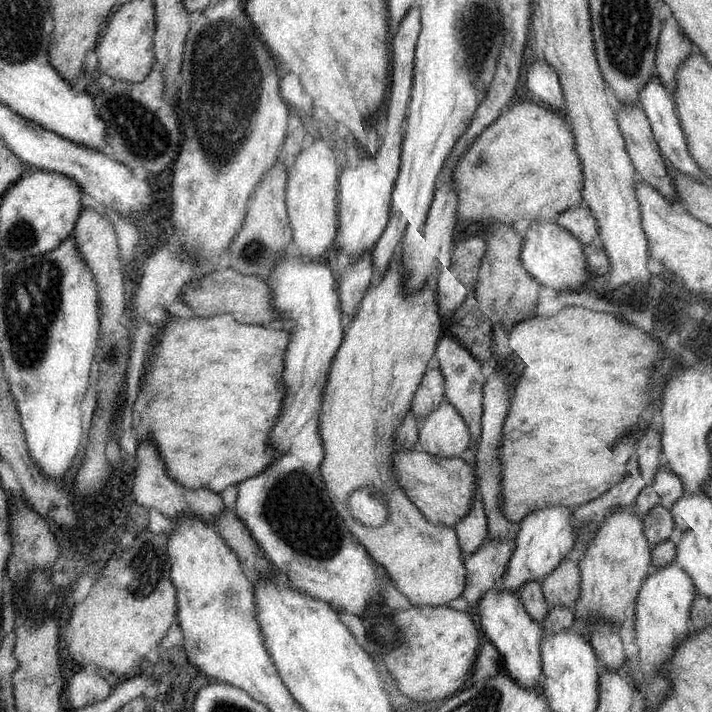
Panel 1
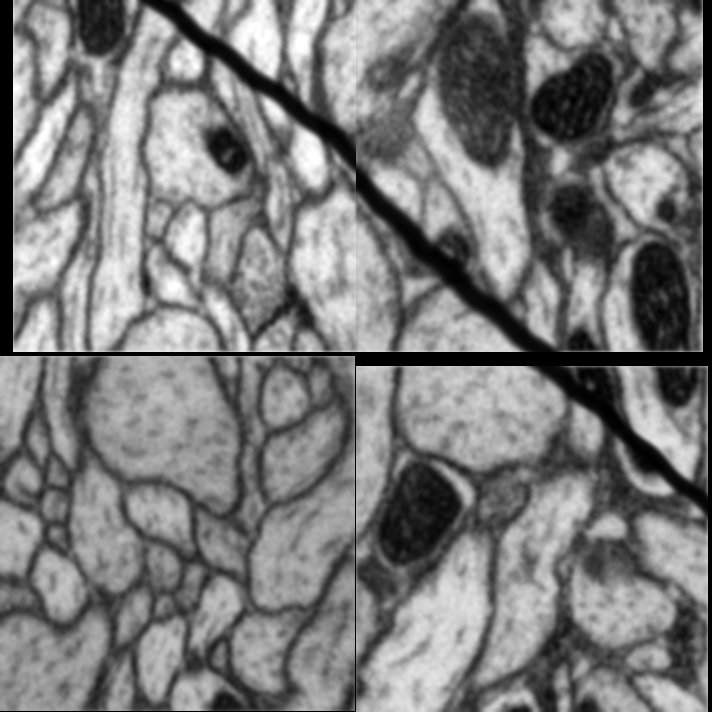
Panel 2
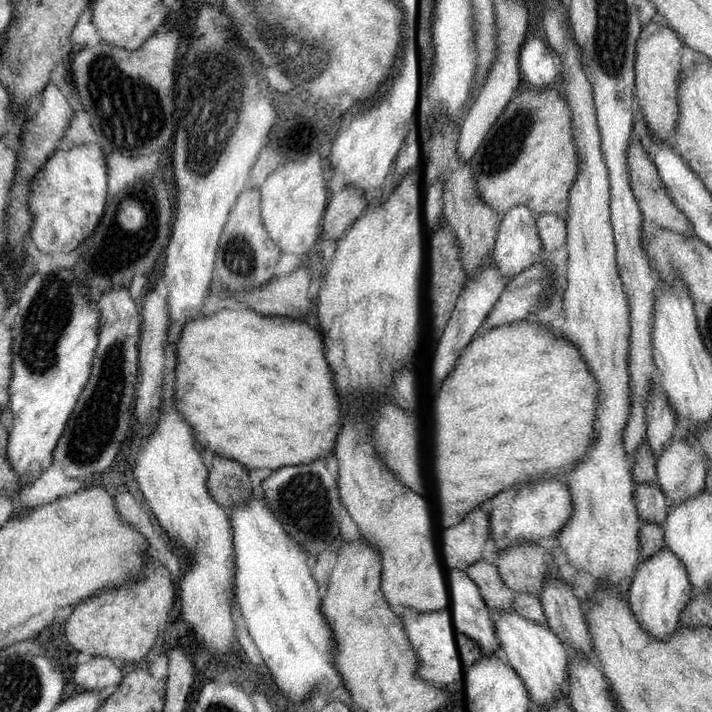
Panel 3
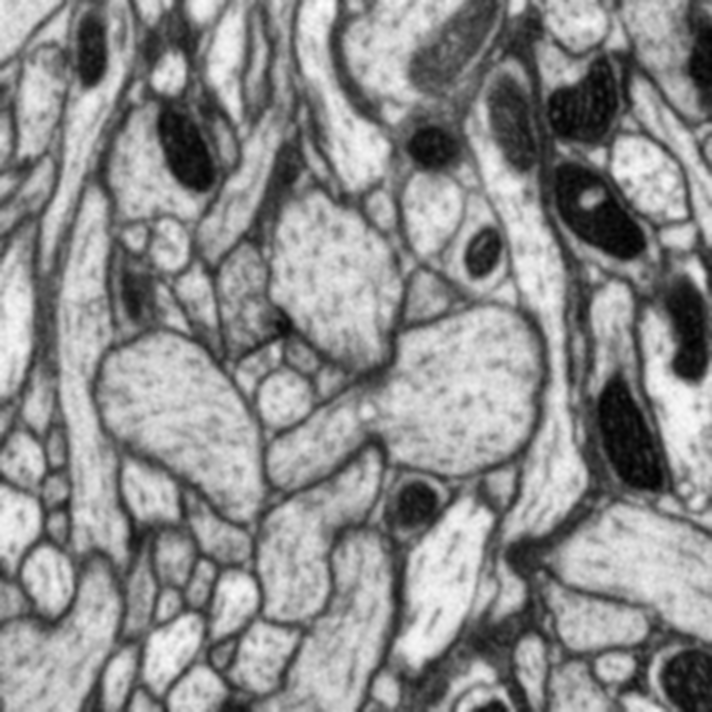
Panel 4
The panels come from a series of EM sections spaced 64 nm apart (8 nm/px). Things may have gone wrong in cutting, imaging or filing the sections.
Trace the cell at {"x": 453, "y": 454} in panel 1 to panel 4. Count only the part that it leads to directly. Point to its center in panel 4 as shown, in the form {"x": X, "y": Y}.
{"x": 285, "y": 397}

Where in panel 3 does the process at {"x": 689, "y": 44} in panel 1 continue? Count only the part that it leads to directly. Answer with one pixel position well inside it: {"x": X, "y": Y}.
{"x": 657, "y": 66}

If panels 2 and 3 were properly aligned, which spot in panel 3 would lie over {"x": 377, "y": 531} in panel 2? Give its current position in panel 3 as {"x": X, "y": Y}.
{"x": 340, "y": 525}

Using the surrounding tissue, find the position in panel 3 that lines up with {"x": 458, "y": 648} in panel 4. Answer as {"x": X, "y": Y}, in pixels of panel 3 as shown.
{"x": 252, "y": 653}

